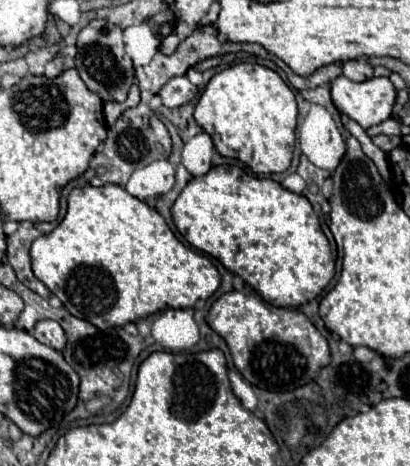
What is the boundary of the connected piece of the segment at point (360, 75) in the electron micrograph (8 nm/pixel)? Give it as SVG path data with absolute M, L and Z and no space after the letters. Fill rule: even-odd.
M348 60L342 64L342 74L352 82L364 82L372 78L372 66L366 60Z

